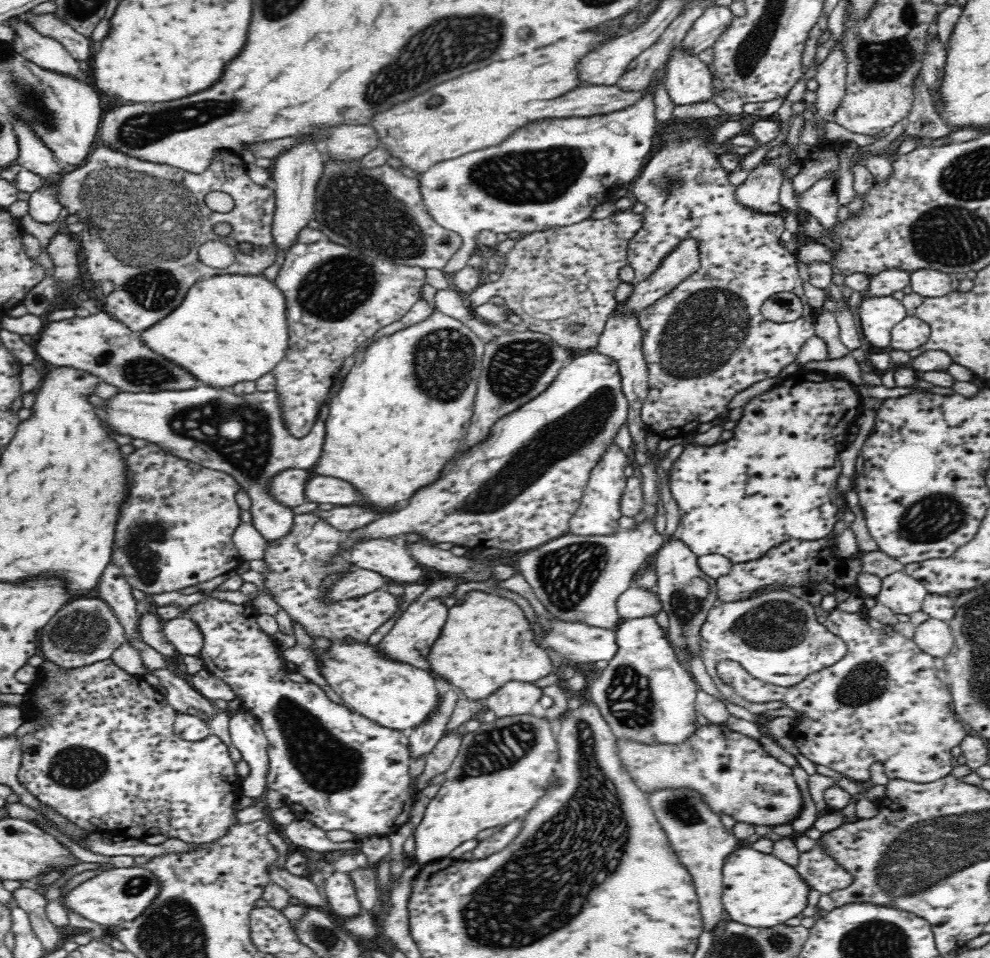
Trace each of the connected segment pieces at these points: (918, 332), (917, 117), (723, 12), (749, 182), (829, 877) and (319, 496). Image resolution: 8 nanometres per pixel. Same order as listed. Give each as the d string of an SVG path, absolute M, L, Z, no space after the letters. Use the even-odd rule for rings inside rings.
M908 315L899 322L891 332L890 346L893 350L910 352L921 347L931 335L931 328L927 322L916 315Z
M921 75L916 76L914 80L914 102L907 117L905 133L913 139L942 142L955 130L936 112L928 87Z
M727 6L708 8L700 18L693 22L684 40L681 41L682 45L695 54L711 48L728 28L732 17L733 14Z
M786 138L780 144L780 153L775 159L764 158L748 172L744 184L736 188L738 201L758 211L778 214L782 208L779 204L780 186L795 153L796 147L790 145Z
M820 839L815 840L814 847L799 854L796 870L810 884L813 890L828 896L830 892L843 890L852 884L852 876L832 857Z
M312 474L306 482L306 500L336 507L350 506L360 500L360 492L342 478Z

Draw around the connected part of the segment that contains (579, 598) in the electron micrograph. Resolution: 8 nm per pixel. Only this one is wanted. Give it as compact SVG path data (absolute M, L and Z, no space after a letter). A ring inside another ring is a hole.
M649 434L649 441L644 451L653 458L653 462L641 467L644 508L634 519L640 521L636 531L620 532L615 536L575 536L570 533L550 540L524 555L516 570L528 580L536 598L544 604L553 620L559 622L579 622L594 628L616 629L622 622L616 602L618 597L632 583L630 579L644 560L656 553L665 543L666 538L654 529L656 490L659 487L660 469L657 463L657 446L663 441L654 434Z

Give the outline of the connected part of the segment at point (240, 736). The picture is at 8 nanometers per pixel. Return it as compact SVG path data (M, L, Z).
M243 708L230 716L231 743L241 752L248 765L248 774L242 781L242 793L251 799L263 798L268 789L268 739L260 723Z

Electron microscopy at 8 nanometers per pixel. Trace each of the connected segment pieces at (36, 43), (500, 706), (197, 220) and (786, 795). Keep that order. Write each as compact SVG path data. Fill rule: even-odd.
M15 17L10 18L10 26L16 29L16 38L11 42L14 51L25 60L42 70L51 70L76 80L87 79L87 73L80 69L79 62L71 58L63 44L38 34Z
M508 682L506 686L498 688L498 692L487 696L485 710L495 714L497 719L532 715L542 695L541 689L530 682Z
M98 140L95 142L86 160L86 164L72 169L66 169L58 178L59 199L62 206L68 206L70 215L78 215L86 223L86 230L81 232L80 257L82 257L82 271L92 288L100 286L103 280L113 280L114 290L107 296L106 312L123 322L130 330L142 332L154 326L158 320L166 318L178 304L182 304L188 290L198 280L208 280L216 274L237 273L242 276L258 276L274 264L276 254L271 233L274 190L270 184L267 189L254 183L246 173L247 163L239 154L221 155L215 157L206 168L206 172L194 174L172 168L164 164L150 164L126 156L121 152L114 152L106 148ZM208 192L226 192L233 199L235 207L226 212L214 212L204 202ZM217 222L228 222L233 226L232 233L227 237L220 237L212 233L212 226ZM204 242L225 242L235 250L234 262L223 269L212 268L204 264L199 257L198 250ZM239 242L252 242L255 251L249 255L240 253L237 249Z
M712 724L711 727L699 726L696 734L680 746L638 744L633 740L618 740L618 749L626 771L632 775L634 783L644 792L649 793L664 787L690 787L690 790L700 791L706 799L706 804L710 805L716 813L722 811L731 814L737 822L770 827L782 826L794 822L806 808L804 793L796 783L792 768L766 753L758 740L732 732L724 724Z

